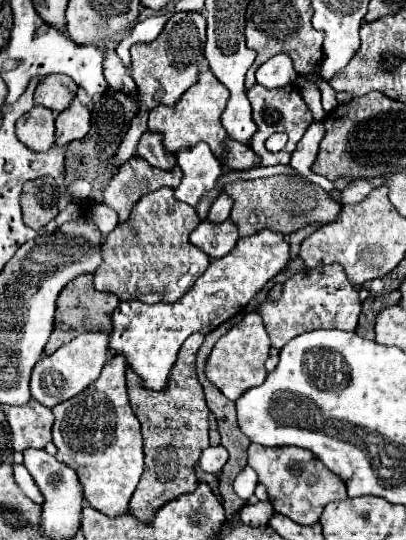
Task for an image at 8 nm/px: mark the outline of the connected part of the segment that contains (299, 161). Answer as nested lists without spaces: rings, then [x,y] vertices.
[[[313,120],[311,126],[307,128],[305,136],[299,140],[299,144],[297,144],[295,152],[293,152],[293,158],[291,158],[291,162],[289,162],[289,166],[295,168],[303,178],[307,178],[307,180],[323,186],[327,192],[331,192],[335,186],[333,186],[327,178],[317,176],[317,174],[311,174],[311,166],[313,166],[313,162],[315,162],[315,158],[317,158],[319,142],[323,140],[323,136],[325,136],[323,124],[317,122],[317,120]]]

